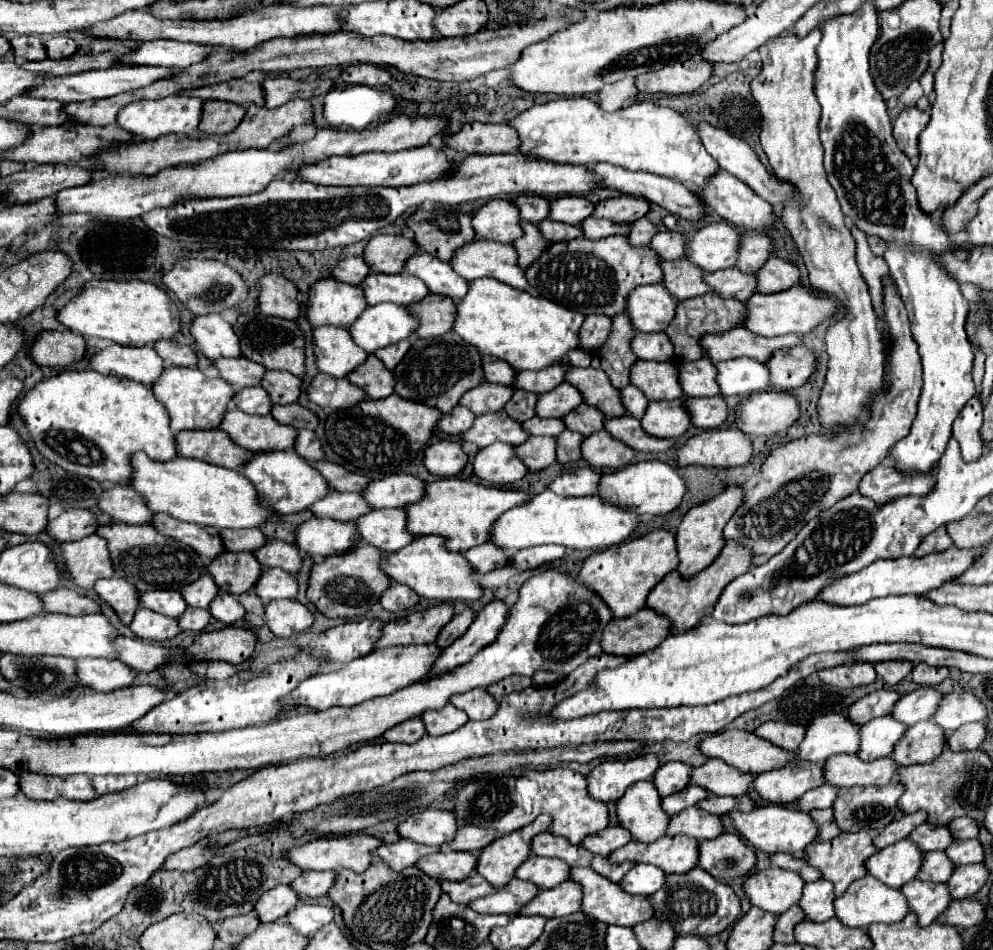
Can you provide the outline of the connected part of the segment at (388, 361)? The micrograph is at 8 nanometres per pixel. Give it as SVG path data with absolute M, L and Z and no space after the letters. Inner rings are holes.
M403 340L401 344L391 344L391 346L379 348L379 350L375 352L375 356L381 358L389 370L393 370L393 368L403 360L403 356L407 354L409 348L411 348L411 342L409 342L409 340Z

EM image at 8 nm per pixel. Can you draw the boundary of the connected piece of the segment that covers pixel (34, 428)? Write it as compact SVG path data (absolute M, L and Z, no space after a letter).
M65 370L39 382L19 404L37 450L63 470L97 482L123 484L133 476L131 456L143 450L153 460L177 458L169 412L145 384L105 376L95 370Z

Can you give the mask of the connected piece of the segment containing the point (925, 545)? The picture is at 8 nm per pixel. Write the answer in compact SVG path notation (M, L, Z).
M941 526L941 528L937 528L935 532L931 532L931 534L921 542L921 546L917 548L915 556L925 556L925 554L929 554L929 552L943 552L943 550L947 550L951 544L953 544L953 540L949 538L945 526Z

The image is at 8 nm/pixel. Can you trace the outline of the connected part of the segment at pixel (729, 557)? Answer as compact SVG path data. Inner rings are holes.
M727 542L721 550L721 554L713 560L709 568L699 572L693 578L683 578L677 572L667 574L647 596L647 608L653 608L657 614L663 614L671 620L671 632L681 634L689 628L693 628L703 616L709 616L713 612L713 604L717 602L717 596L721 596L725 584L729 580L741 576L741 572L747 572L753 564L749 564L749 552L745 548L737 548L737 544Z

